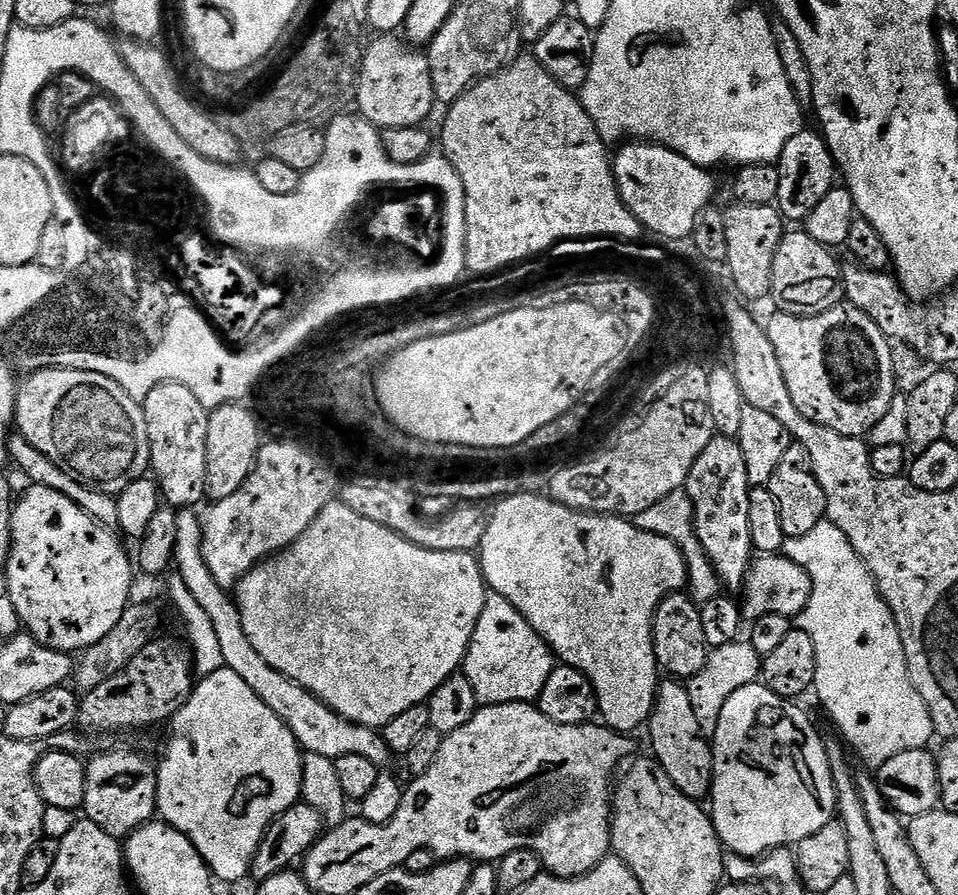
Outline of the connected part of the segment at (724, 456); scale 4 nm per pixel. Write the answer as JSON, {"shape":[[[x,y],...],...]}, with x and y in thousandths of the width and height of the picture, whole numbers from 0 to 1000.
{"shape":[[[744,486],[742,494],[729,507],[718,531],[716,549],[722,562],[722,579],[727,583],[727,600],[758,658],[776,658],[781,636],[787,627],[783,601],[783,542],[779,530],[779,512],[771,495],[762,488]]]}

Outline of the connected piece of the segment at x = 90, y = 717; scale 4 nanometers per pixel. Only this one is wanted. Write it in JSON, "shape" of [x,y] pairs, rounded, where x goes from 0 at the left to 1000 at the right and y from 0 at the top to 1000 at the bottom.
{"shape":[[[163,713],[151,722],[145,731],[125,752],[119,753],[113,761],[100,770],[89,772],[84,778],[82,812],[92,818],[138,818],[141,813],[154,813],[158,809],[178,806],[190,793],[198,780],[203,768],[203,743],[200,725],[188,720],[178,720],[175,715]]]}

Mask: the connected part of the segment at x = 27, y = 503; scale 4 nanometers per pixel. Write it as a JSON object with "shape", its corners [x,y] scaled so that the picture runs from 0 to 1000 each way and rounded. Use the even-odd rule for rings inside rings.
{"shape":[[[33,541],[13,570],[13,613],[8,620],[8,658],[28,709],[62,728],[82,730],[119,703],[133,682],[138,666],[140,626],[121,604],[120,593],[90,574],[69,552]]]}

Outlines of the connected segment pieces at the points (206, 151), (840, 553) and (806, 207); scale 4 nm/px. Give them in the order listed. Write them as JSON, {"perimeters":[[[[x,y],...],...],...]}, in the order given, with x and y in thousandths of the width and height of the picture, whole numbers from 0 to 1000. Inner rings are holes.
{"perimeters":[[[[129,42],[123,49],[125,64],[129,66],[129,72],[140,83],[144,96],[157,105],[157,114],[169,123],[169,132],[182,141],[186,154],[198,163],[198,168],[206,170],[211,177],[222,179],[229,183],[239,185],[245,184],[251,174],[252,158],[244,154],[244,150],[237,147],[229,133],[220,134],[203,113],[196,107],[188,104],[188,94],[184,91],[184,80],[180,77],[180,72],[175,68],[175,63],[167,54],[159,54],[158,48],[147,47],[141,42]]],[[[865,580],[854,583],[846,597],[824,599],[816,613],[833,632],[839,635],[848,648],[844,675],[833,689],[833,701],[850,713],[852,732],[852,763],[850,774],[856,787],[868,799],[874,813],[881,820],[880,828],[888,839],[899,845],[910,860],[920,858],[929,847],[946,838],[969,836],[975,827],[971,793],[962,784],[962,775],[954,766],[946,744],[944,718],[935,698],[933,686],[924,673],[919,656],[900,628],[900,623],[887,610],[883,597],[875,592]]],[[[837,145],[829,150],[829,154],[816,163],[816,172],[809,182],[813,207],[808,228],[823,248],[838,248],[854,231],[854,226],[858,226],[858,221],[862,221],[862,217],[866,217],[866,212],[875,206],[875,189],[864,160],[855,146],[843,146]]]]}

